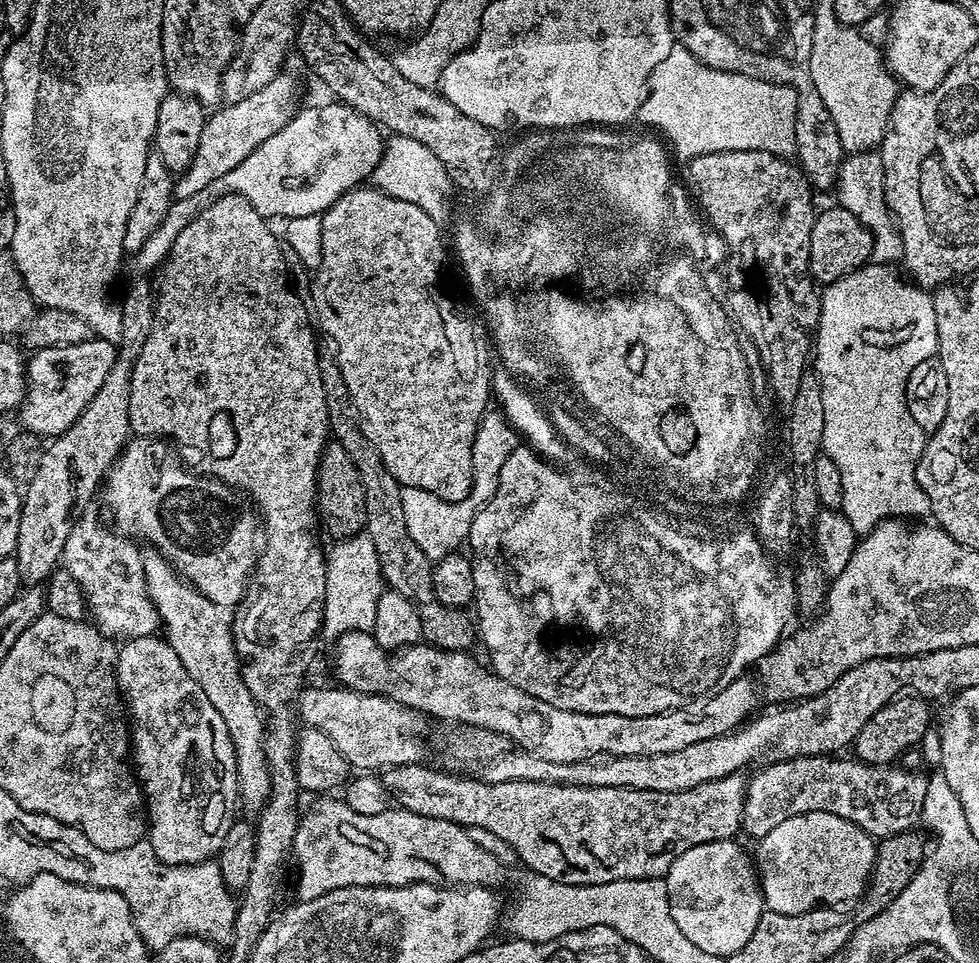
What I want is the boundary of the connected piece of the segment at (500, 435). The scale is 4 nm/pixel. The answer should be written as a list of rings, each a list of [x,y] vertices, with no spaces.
[[[500,410],[485,412],[474,438],[472,451],[472,489],[468,496],[460,496],[453,500],[443,500],[426,490],[404,488],[402,500],[408,500],[408,512],[428,512],[428,540],[424,540],[424,548],[428,548],[428,559],[435,562],[450,552],[455,552],[467,541],[468,531],[474,518],[490,502],[494,490],[498,490],[498,478],[502,474],[502,466],[506,466],[506,458],[518,447],[518,433],[509,424]]]

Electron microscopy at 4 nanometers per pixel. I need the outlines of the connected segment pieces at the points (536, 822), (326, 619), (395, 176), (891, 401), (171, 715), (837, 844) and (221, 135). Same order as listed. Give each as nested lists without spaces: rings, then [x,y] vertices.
[[[426,762],[418,764],[403,764],[393,768],[385,768],[382,772],[384,788],[394,797],[395,803],[401,808],[410,810],[414,814],[422,814],[426,818],[442,818],[451,824],[458,824],[461,828],[481,827],[488,830],[495,837],[502,838],[507,846],[516,851],[518,861],[525,864],[529,873],[545,876],[554,882],[563,884],[605,884],[606,882],[622,882],[623,880],[659,880],[664,878],[670,870],[671,864],[679,855],[685,854],[694,846],[715,840],[731,840],[735,832],[741,831],[743,820],[744,796],[747,794],[749,777],[735,772],[726,778],[714,778],[710,782],[702,782],[702,786],[694,786],[685,792],[659,792],[658,790],[634,790],[633,788],[584,788],[581,784],[548,784],[546,782],[526,782],[525,780],[511,780],[490,784],[485,779],[470,780],[464,776],[454,776],[450,772],[439,772],[430,768]]]
[[[366,534],[351,536],[327,549],[326,598],[322,613],[322,632],[335,638],[343,632],[366,632],[374,626],[374,610],[378,608],[378,598],[386,591],[384,577],[380,575],[378,554]]]
[[[389,135],[384,145],[384,153],[370,177],[371,183],[387,196],[402,198],[402,202],[414,202],[430,218],[437,222],[443,221],[444,216],[444,186],[446,177],[443,163],[433,159],[426,148],[408,137]]]
[[[869,262],[827,285],[820,292],[820,323],[814,333],[814,371],[820,377],[826,410],[822,452],[842,473],[842,511],[858,534],[870,533],[878,524],[900,518],[896,516],[924,518],[930,513],[930,502],[916,481],[916,464],[924,453],[926,435],[910,416],[904,395],[914,366],[937,355],[936,319],[932,296],[900,277],[896,270]]]
[[[159,635],[119,645],[116,681],[130,717],[130,756],[144,794],[149,846],[167,865],[203,864],[219,857],[240,795],[226,722]]]
[[[806,813],[798,814],[797,817],[788,818],[786,822],[781,822],[771,832],[758,840],[756,852],[754,851],[754,865],[759,873],[760,892],[763,896],[763,907],[770,912],[778,914],[802,914],[809,912],[811,908],[817,906],[844,906],[848,903],[847,900],[855,901],[868,887],[873,868],[876,865],[877,845],[874,843],[873,837],[866,835],[858,825],[854,822],[840,818],[837,814],[830,813]]]
[[[286,72],[275,76],[266,86],[248,98],[234,100],[223,105],[216,114],[207,117],[202,135],[187,171],[173,183],[173,197],[185,200],[200,196],[206,186],[234,170],[239,162],[248,157],[262,142],[276,134],[297,111],[298,86]]]

